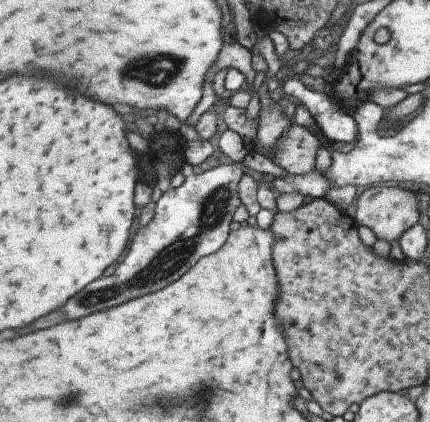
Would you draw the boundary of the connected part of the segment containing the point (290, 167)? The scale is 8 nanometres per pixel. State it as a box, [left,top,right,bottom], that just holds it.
[270,122,326,174]

